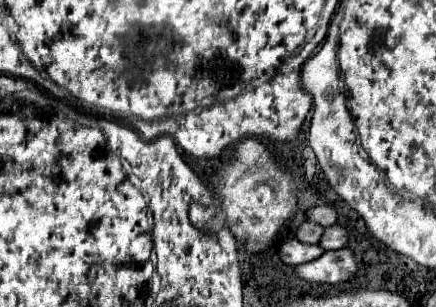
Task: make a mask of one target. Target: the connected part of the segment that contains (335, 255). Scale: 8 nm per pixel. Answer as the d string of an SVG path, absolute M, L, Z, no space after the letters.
M352 248L328 250L324 256L302 264L296 268L296 274L310 282L324 282L324 284L340 284L348 282L352 276L358 274L358 260Z

